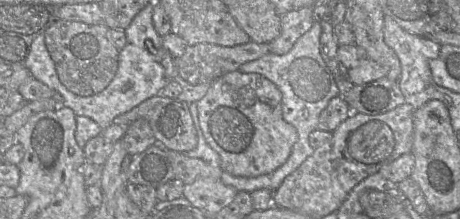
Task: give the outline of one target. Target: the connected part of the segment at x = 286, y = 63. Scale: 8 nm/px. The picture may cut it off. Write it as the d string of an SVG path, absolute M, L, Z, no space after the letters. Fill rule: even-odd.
M315 21L313 26L297 40L288 53L284 55L267 53L257 60L240 66L240 72L261 74L279 88L282 94L283 119L295 127L298 140L287 161L274 172L257 177L241 177L223 171L221 181L225 185L232 186L237 191L248 193L259 189L275 191L283 180L314 152L308 141L309 134L317 129L319 115L329 101L339 95L336 82L320 53L320 37L321 25L319 21Z

